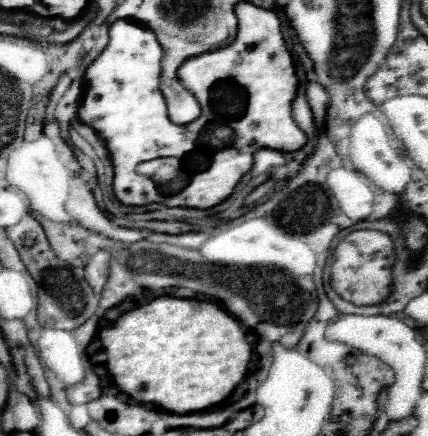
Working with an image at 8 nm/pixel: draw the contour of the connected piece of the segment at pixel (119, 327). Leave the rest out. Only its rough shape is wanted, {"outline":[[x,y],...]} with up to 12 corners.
{"outline":[[159,296],[99,332],[135,402],[223,402],[251,346],[203,300]]}

